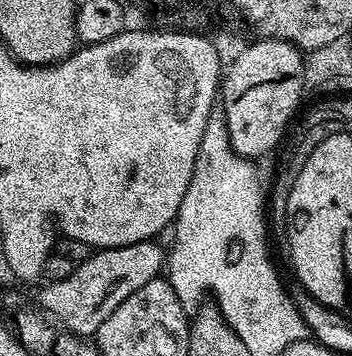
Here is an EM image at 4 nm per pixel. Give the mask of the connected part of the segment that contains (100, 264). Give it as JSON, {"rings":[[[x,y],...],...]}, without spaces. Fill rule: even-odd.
{"rings":[[[151,240],[95,249],[90,258],[75,265],[70,275],[64,279],[47,281],[46,287],[38,294],[37,305],[43,311],[51,310],[73,335],[97,335],[100,324],[104,324],[104,320],[108,320],[108,316],[112,316],[112,312],[116,312],[116,308],[120,308],[120,304],[124,304],[124,300],[128,300],[136,288],[144,288],[148,280],[163,273],[164,250],[158,244]]]}

